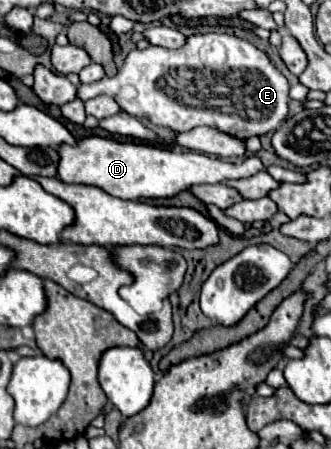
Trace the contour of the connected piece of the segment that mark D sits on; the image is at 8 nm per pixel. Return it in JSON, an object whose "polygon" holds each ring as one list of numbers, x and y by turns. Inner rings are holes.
{"polygon":[[86,136,78,140,76,146,58,146,58,154,58,176,62,182,98,186,104,192,124,200,170,198,180,190,188,190,192,184,218,184,232,178,246,178,264,170,264,164,256,154,246,156,242,164,228,164,202,152,174,152,166,146,116,142,100,136]]}

